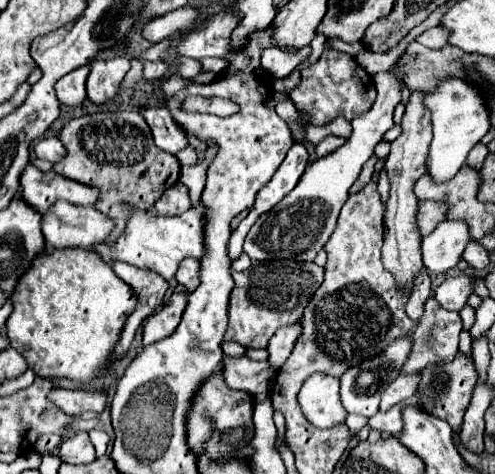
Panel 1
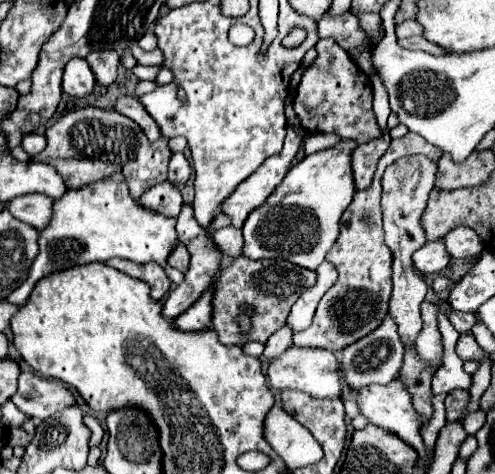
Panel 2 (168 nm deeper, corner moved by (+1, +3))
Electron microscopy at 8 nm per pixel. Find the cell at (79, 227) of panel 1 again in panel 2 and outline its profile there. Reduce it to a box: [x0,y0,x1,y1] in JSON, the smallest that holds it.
[6,194,54,232]

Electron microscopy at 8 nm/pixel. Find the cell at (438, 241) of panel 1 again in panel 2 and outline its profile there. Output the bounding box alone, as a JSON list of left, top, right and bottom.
[412,238,450,274]

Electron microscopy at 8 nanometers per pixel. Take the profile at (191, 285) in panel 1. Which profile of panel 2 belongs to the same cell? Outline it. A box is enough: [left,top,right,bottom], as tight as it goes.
[168,244,190,274]

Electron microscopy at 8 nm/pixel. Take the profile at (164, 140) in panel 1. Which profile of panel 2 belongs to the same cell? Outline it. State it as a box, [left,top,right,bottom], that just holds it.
[114,96,162,142]

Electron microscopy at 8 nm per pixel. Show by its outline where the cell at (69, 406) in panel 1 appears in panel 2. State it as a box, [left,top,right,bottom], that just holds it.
[10,372,78,420]

